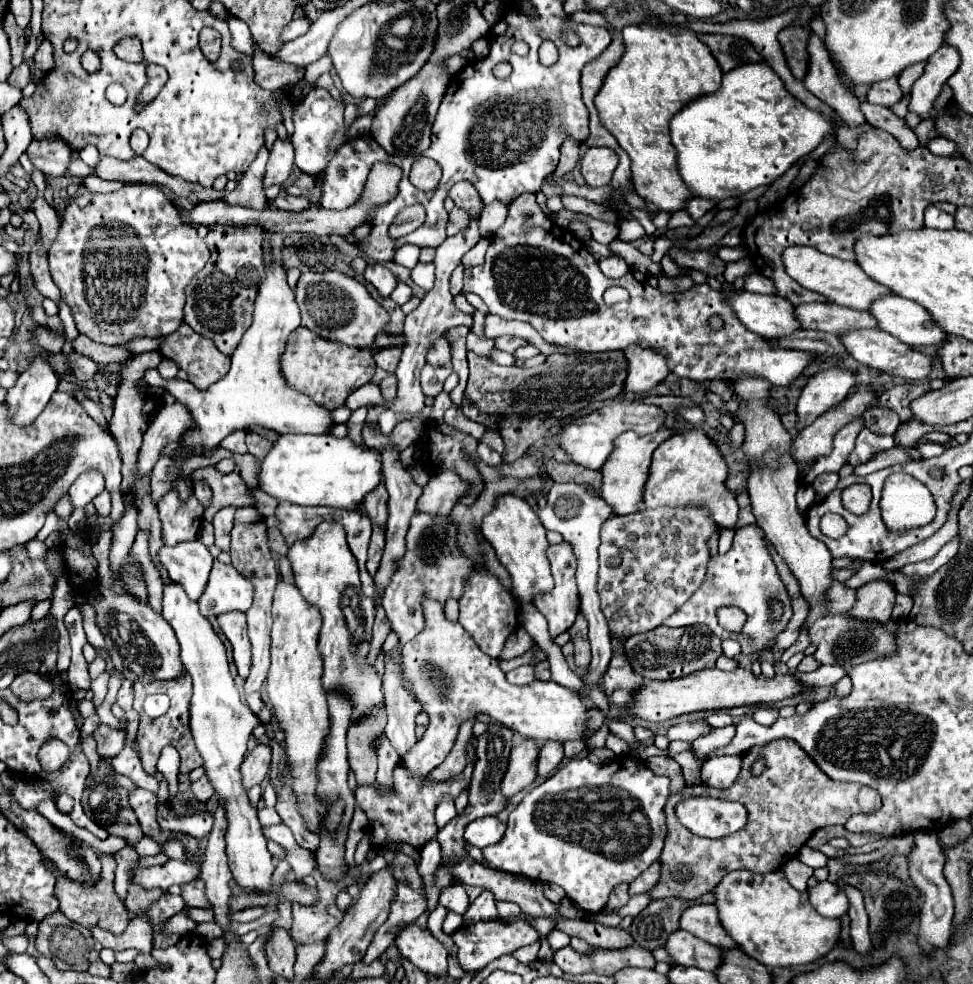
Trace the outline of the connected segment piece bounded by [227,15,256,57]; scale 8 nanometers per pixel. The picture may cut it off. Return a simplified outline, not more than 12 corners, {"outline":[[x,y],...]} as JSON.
{"outline":[[232,15],[227,23],[232,47],[253,57],[248,25]]}

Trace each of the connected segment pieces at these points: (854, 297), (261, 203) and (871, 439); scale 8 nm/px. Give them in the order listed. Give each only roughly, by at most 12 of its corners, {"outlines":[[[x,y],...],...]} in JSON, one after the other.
{"outlines":[[[788,247],[784,265],[804,289],[868,311],[892,295],[856,261]],[[264,145],[226,195],[228,203],[266,207],[262,179],[270,151]],[[864,427],[848,463],[866,463],[874,451],[894,447],[890,435],[876,435]]]}

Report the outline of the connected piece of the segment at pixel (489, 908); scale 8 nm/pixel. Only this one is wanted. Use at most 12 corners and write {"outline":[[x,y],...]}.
{"outline":[[488,891],[464,913],[462,927],[478,921],[498,919],[492,895]]}

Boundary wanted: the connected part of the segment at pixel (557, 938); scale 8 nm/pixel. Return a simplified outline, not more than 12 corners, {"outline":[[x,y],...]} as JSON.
{"outline":[[554,929],[546,939],[554,951],[570,943],[566,933]]}

